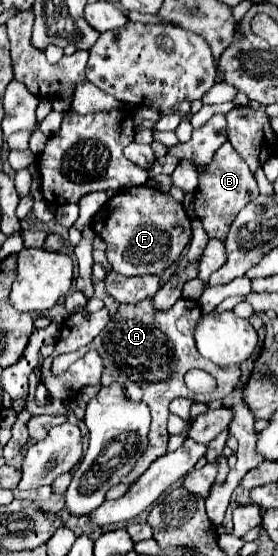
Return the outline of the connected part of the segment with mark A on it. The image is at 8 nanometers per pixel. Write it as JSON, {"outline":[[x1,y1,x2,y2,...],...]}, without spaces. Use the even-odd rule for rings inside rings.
{"outline":[[145,299,135,305,119,305,117,313,107,323,105,331,101,331,93,343,79,349,75,357,85,355,89,349,95,349,105,363,105,371,101,377,103,385,119,383,131,401,143,401,151,409,151,429,149,429,149,445,147,451,137,459,133,471,122,479,122,483,133,484,157,457,167,453,167,417,169,403,175,397,195,397,183,383,183,377,189,369,203,369,215,377,219,391,215,395,203,395,203,399,223,399,229,395,241,379,239,367,217,367,199,355,193,339,195,325,201,317,201,307,197,301,179,299,169,311,157,311,153,307,153,299]]}

